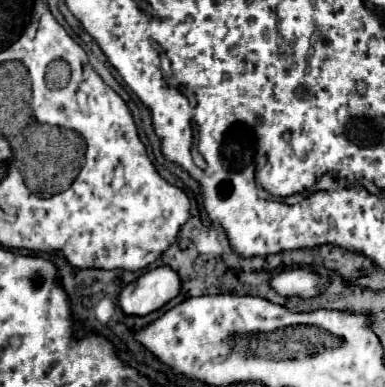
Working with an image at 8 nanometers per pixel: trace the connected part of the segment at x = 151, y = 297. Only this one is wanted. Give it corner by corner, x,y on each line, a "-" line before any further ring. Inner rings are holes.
159,266
127,284
117,298
117,304
127,316
147,316
173,300
177,294
179,276
171,268

